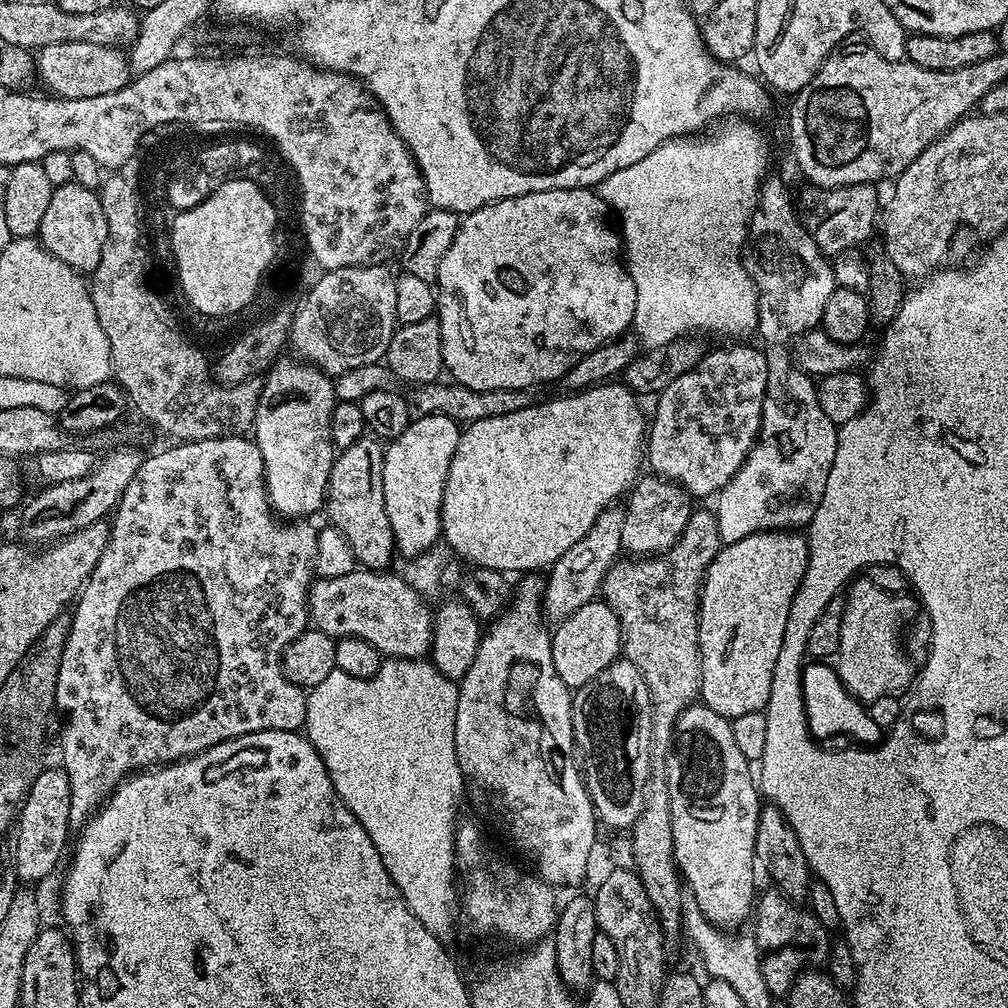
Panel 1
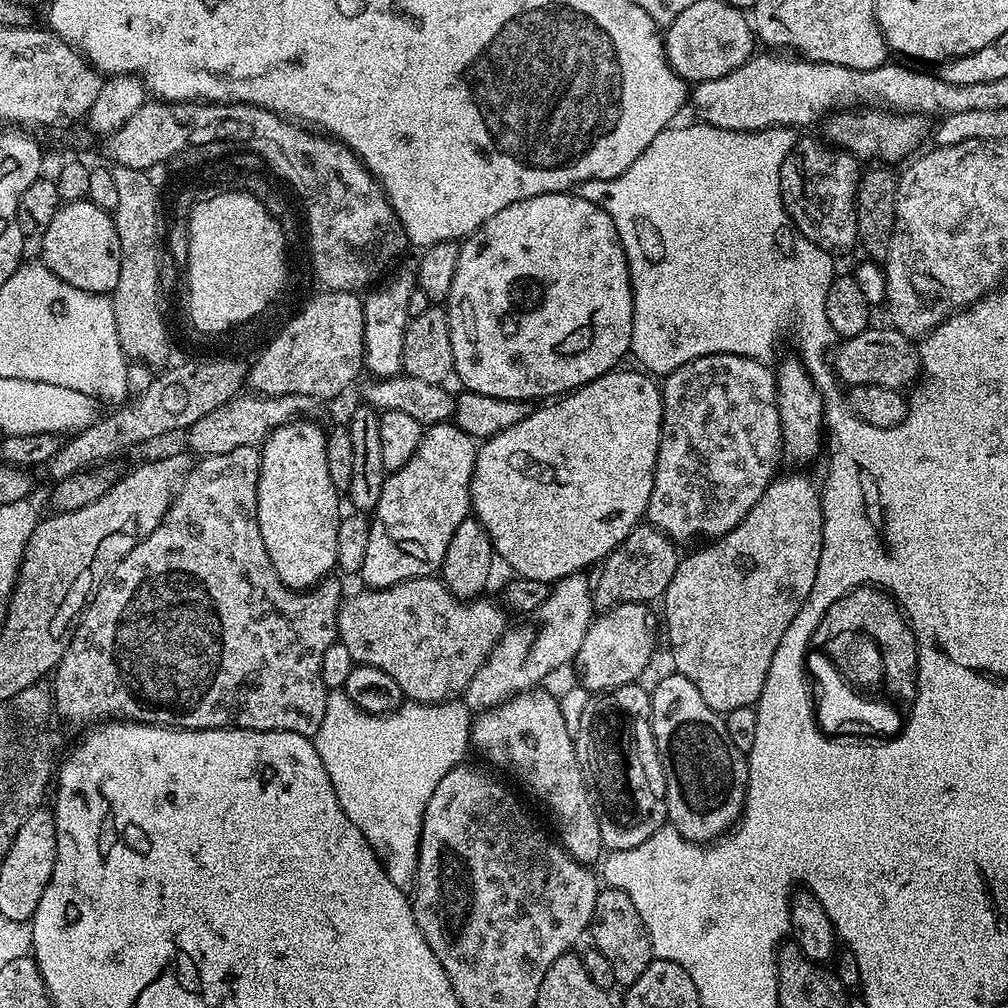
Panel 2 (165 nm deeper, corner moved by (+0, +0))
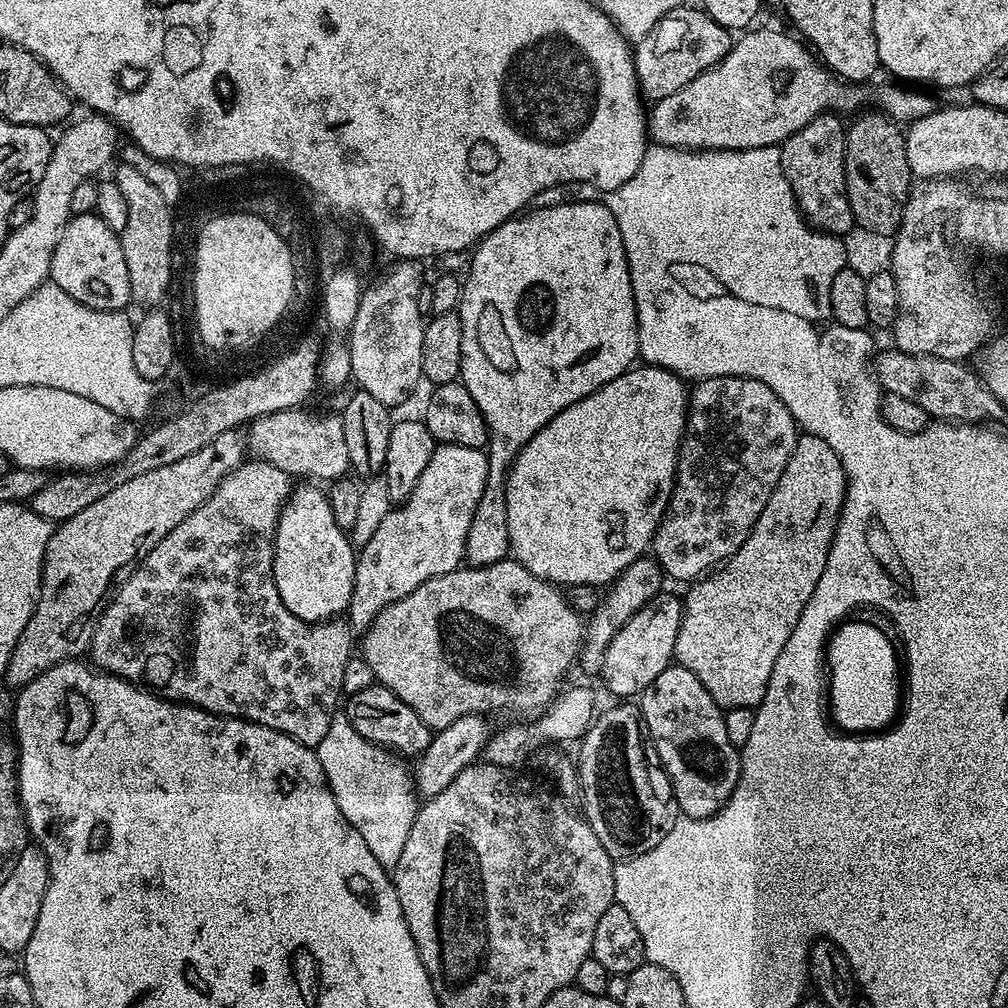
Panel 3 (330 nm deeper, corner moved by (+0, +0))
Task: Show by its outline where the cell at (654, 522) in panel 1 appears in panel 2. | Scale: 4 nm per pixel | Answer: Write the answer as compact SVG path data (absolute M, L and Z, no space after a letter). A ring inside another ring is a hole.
M647 522L636 525L635 530L616 547L609 556L605 556L599 565L600 581L594 584L594 604L597 609L607 610L618 604L648 604L652 600L659 601L664 591L670 586L670 578L674 578L674 570L680 565L681 553L676 553L677 545L671 536L661 532Z

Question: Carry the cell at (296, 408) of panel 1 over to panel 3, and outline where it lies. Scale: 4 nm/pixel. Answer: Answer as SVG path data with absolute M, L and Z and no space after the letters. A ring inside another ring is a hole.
M315 483L301 484L304 484L301 488L300 485L293 487L278 518L274 582L290 614L309 622L323 622L347 613L356 581L358 552L349 533L334 522L327 495L319 492Z

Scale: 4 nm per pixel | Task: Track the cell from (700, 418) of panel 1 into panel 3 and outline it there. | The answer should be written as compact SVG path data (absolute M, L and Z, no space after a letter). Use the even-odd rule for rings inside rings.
M719 376L718 378L697 380L691 385L688 394L688 421L684 424L684 437L680 439L680 453L676 463L676 481L672 487L672 497L668 503L668 509L664 511L664 516L660 520L660 525L656 527L656 534L650 545L651 555L669 581L695 582L721 567L725 560L729 560L740 549L742 542L746 542L754 522L758 522L758 514L762 514L770 494L778 486L778 478L782 478L782 470L786 470L786 462L790 462L790 454L796 445L797 435L796 419L792 417L790 410L786 410L786 406L778 398L778 394L774 394L774 390L770 390L770 386L766 386L764 382L741 376Z

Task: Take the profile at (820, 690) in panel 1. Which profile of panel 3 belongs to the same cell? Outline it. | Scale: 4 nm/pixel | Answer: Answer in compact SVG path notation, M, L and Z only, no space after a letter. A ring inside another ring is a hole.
M850 618L833 629L825 644L825 665L830 668L828 712L831 721L848 734L874 734L887 729L896 719L902 704L902 680L898 678L900 660L891 640L876 625Z

